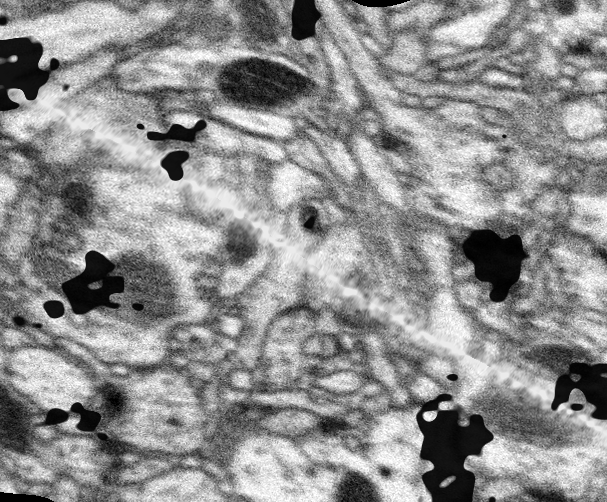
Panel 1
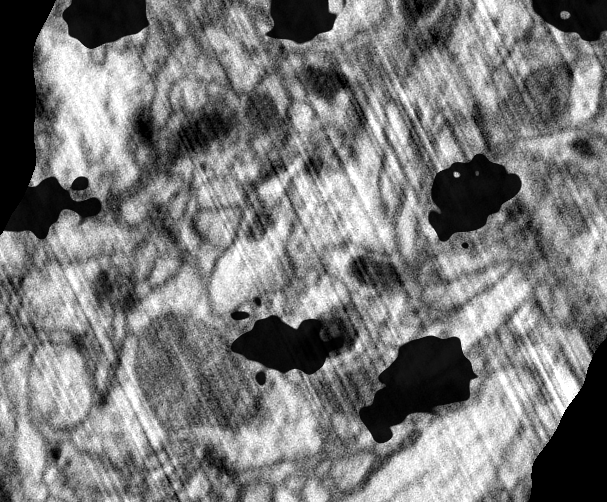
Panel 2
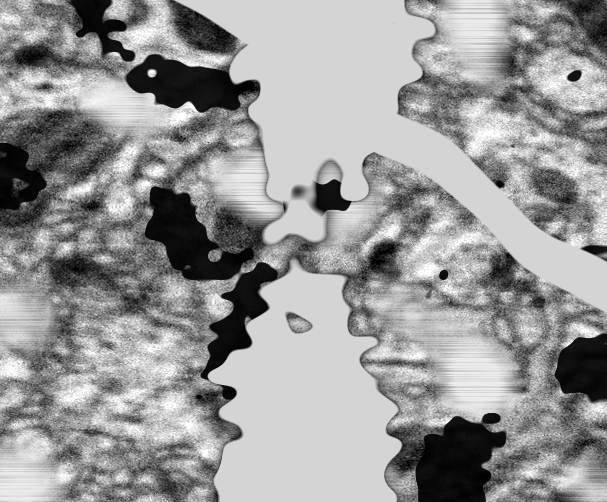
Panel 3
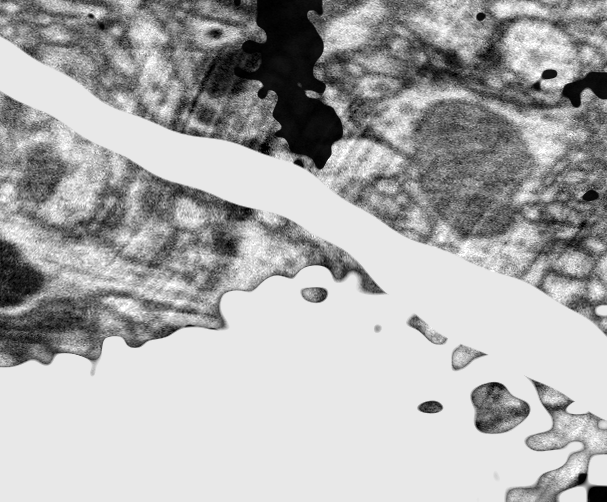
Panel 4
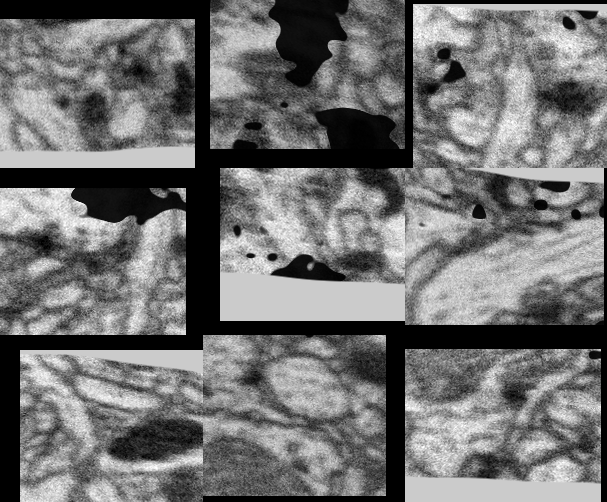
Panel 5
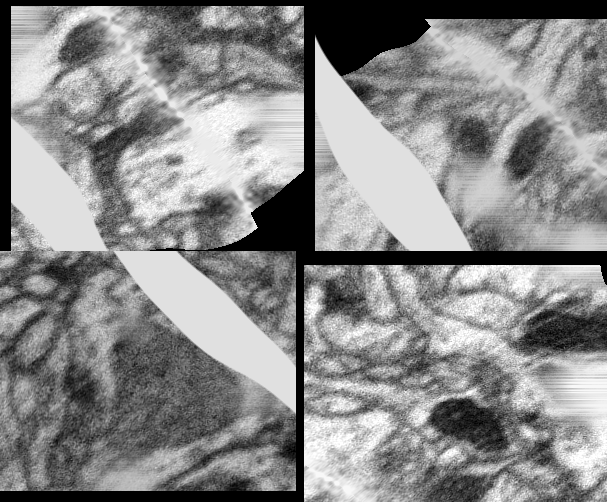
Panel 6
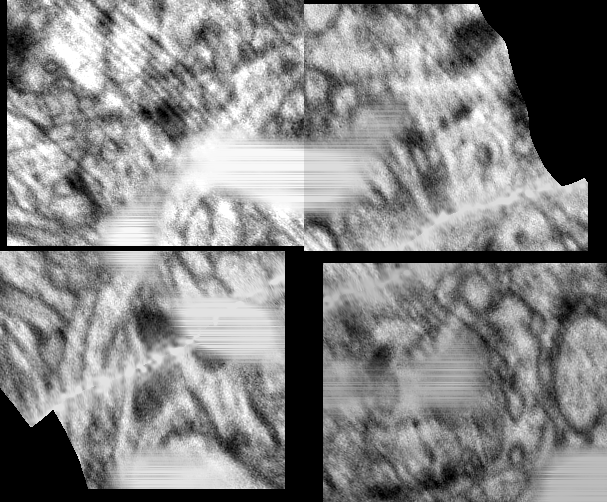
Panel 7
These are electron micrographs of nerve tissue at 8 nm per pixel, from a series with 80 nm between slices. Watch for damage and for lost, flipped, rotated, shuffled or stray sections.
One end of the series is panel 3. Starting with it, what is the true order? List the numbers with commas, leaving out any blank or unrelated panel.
3, 1, 7, 5, 6, 2, 4

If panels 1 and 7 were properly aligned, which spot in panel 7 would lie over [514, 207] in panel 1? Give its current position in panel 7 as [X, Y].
[126, 123]

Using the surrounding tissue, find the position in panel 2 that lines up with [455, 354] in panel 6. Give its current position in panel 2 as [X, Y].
[418, 79]

